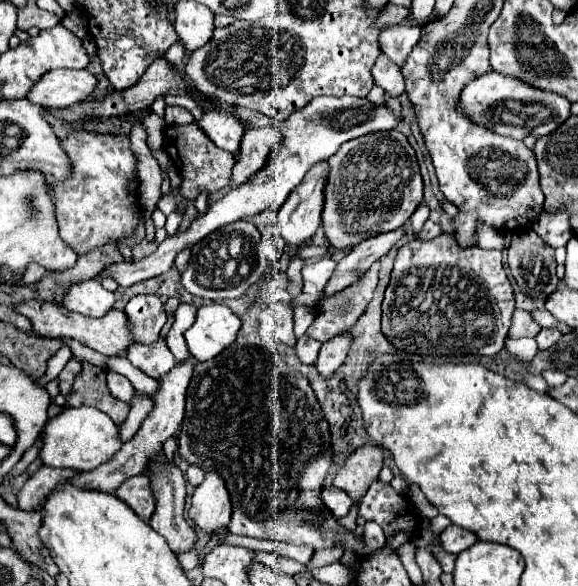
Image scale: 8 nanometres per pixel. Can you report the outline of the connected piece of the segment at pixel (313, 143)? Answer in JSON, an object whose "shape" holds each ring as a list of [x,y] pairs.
{"shape":[[[316,96],[302,110],[292,112],[286,120],[278,122],[278,130],[284,136],[282,144],[276,150],[272,150],[268,162],[246,184],[242,184],[242,188],[234,188],[222,200],[210,204],[208,212],[202,218],[196,218],[186,232],[168,236],[154,254],[142,260],[108,264],[100,272],[100,278],[114,278],[120,286],[132,286],[136,282],[168,272],[172,268],[172,260],[182,248],[196,244],[198,240],[206,238],[210,232],[222,228],[224,224],[250,218],[268,208],[278,212],[278,208],[282,208],[282,204],[286,202],[286,196],[302,182],[306,168],[310,168],[310,164],[316,164],[318,160],[328,160],[344,142],[370,134],[370,132],[392,130],[392,128],[396,128],[396,118],[390,108],[374,106],[366,98],[356,98],[356,96],[342,96],[342,98]]]}

